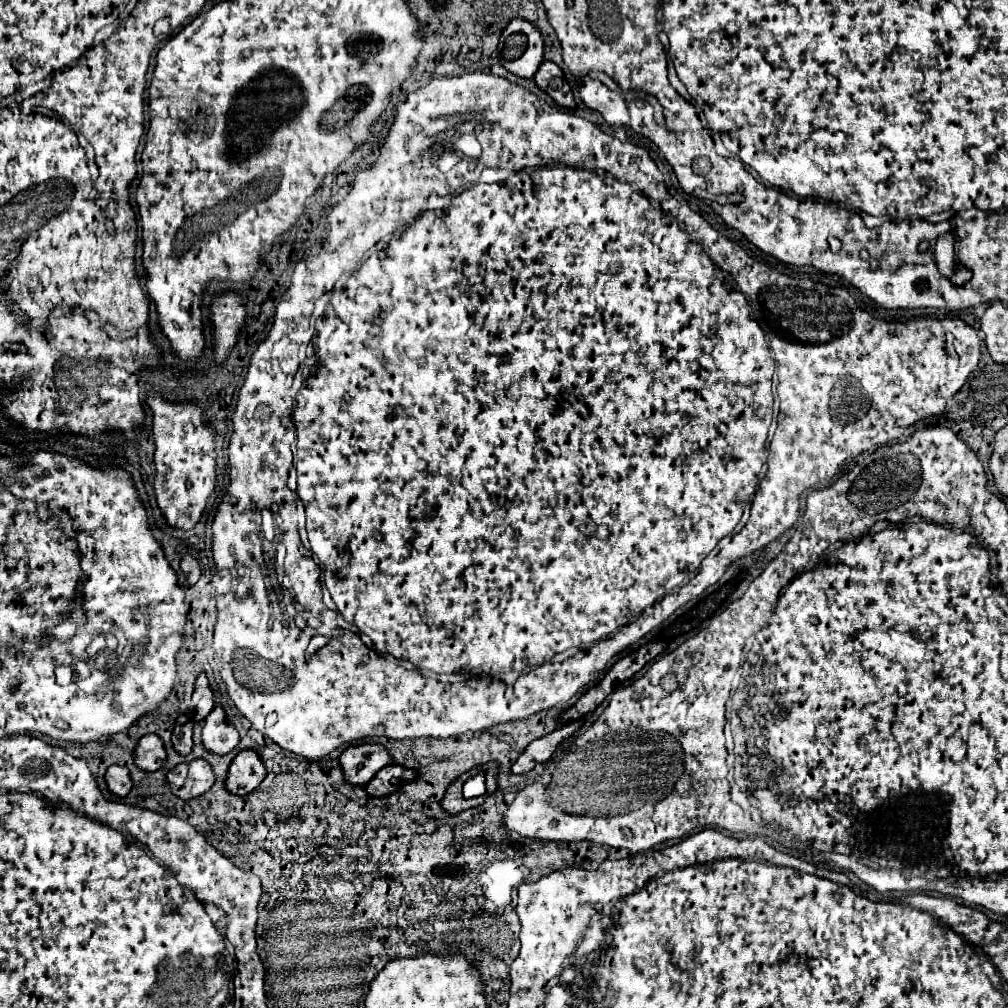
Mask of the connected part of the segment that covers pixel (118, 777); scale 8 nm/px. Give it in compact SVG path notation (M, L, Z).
M111 766L105 774L105 782L107 782L109 792L115 796L127 796L133 786L129 770L125 766Z

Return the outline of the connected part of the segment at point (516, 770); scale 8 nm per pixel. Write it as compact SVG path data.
M583 720L569 722L569 724L561 726L559 730L551 732L551 734L539 738L539 740L535 740L535 742L531 742L531 744L525 748L525 752L513 762L513 766L511 766L513 774L525 774L525 772L533 770L537 764L547 762L547 760L551 758L551 754L555 752L557 744L559 744L563 738L571 736L573 732L577 732L579 726L581 726L581 722L583 722Z

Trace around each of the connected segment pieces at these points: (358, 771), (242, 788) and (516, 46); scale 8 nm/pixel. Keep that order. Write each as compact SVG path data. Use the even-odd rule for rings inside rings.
M361 744L349 746L339 756L339 764L347 784L363 786L367 784L383 766L391 764L391 756L379 744Z
M243 750L233 758L233 762L227 770L225 790L231 794L237 794L237 796L245 796L261 784L265 774L267 774L267 770L265 770L261 758L253 750Z
M523 18L511 20L511 24L501 32L497 56L507 72L519 78L533 78L543 62L543 40L539 28Z

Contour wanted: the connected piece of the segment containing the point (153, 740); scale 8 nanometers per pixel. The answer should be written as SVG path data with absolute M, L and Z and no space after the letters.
M145 734L137 742L133 756L135 756L135 766L141 770L147 770L147 772L159 770L167 760L163 740L157 734Z

